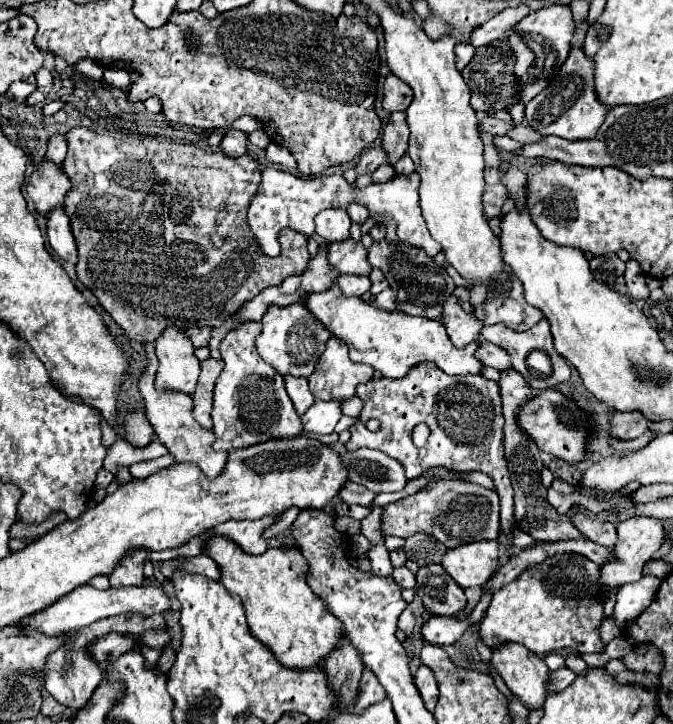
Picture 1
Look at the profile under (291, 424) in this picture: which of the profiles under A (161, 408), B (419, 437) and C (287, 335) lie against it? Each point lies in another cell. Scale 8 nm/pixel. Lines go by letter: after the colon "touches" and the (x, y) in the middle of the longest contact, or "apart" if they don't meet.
A: touches (214, 441)
B: apart
C: touches (261, 356)

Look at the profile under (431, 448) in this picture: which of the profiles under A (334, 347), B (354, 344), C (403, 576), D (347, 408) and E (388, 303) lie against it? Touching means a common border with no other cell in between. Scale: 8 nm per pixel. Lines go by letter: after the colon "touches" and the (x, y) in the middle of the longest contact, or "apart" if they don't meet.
A: touches (361, 384)
B: touches (436, 366)
C: apart
D: touches (362, 404)
E: apart

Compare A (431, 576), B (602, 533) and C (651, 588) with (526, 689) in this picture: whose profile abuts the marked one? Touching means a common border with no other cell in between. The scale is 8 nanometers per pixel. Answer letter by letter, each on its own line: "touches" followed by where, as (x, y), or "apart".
A: apart
B: apart
C: apart

